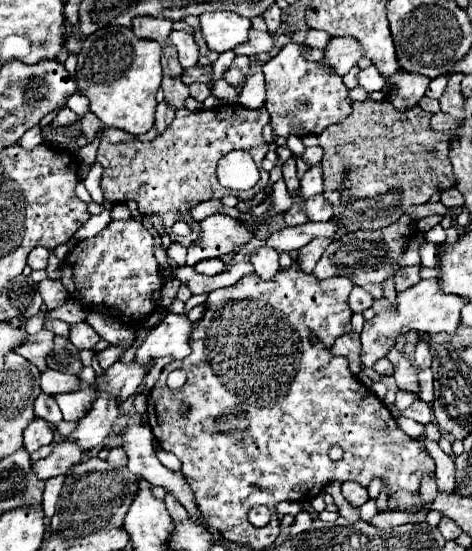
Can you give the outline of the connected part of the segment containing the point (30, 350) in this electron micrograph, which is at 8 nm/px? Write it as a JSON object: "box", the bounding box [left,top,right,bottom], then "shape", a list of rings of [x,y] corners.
{"box":[18,330,54,372],"shape":[[[40,330],[38,334],[30,336],[26,344],[22,344],[18,348],[18,354],[24,356],[26,360],[30,360],[40,372],[46,370],[46,358],[52,350],[52,338],[54,334],[50,330]]]}

